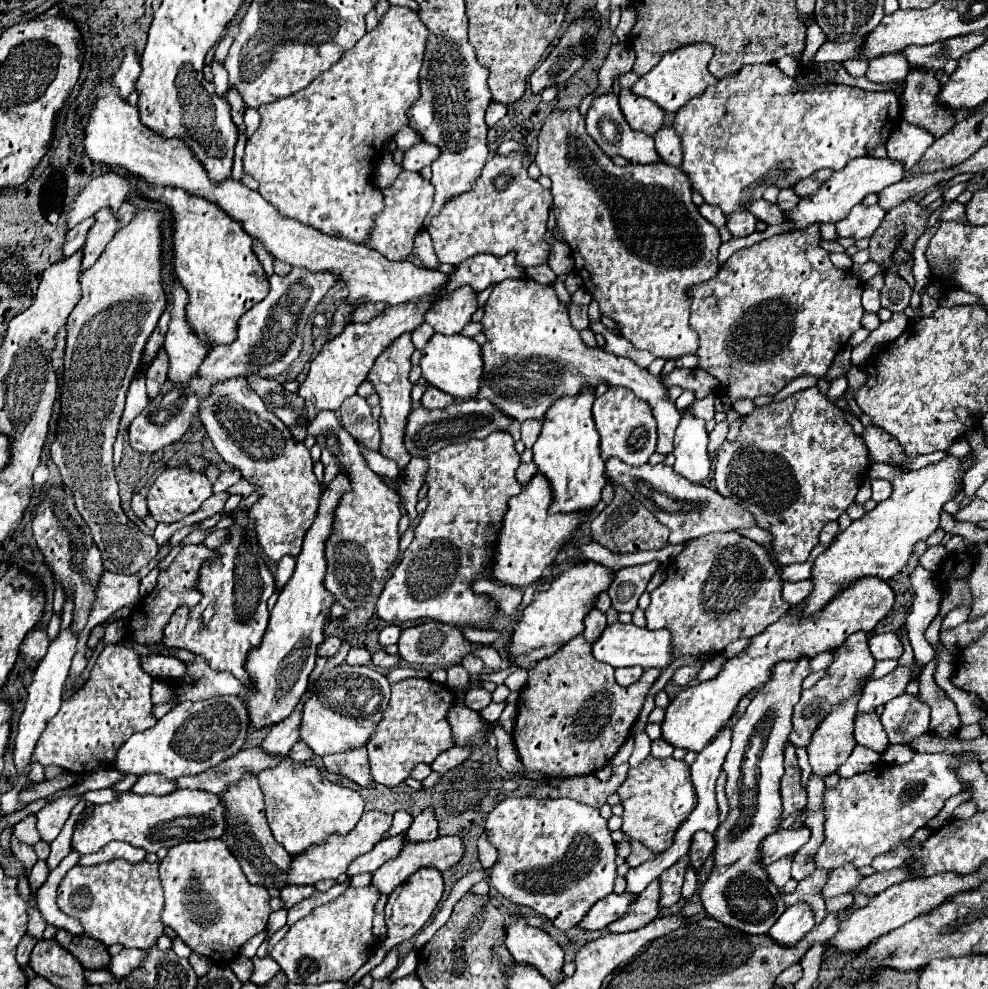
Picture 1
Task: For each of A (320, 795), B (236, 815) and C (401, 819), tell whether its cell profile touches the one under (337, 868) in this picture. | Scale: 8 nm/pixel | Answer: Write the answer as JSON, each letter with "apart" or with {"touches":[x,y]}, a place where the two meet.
{"A":{"touches":[329,835]},"B":{"touches":[287,871]},"C":{"touches":[388,826]}}

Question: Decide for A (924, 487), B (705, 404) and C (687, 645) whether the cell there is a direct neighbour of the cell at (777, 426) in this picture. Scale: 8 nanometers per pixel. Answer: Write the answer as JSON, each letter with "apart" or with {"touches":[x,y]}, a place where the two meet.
{"A":{"touches":[833,539]},"B":"apart","C":{"touches":[773,560]}}

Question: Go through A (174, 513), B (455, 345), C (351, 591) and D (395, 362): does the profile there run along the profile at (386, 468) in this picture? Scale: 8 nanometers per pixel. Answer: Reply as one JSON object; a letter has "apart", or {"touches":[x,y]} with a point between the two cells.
{"A":"apart","B":"apart","C":{"touches":[367,462]},"D":{"touches":[390,459]}}

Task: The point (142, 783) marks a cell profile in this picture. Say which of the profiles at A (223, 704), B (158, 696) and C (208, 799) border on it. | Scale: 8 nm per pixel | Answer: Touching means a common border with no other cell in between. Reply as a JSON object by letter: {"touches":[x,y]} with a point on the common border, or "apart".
{"A":{"touches":[157,774]},"B":"apart","C":{"touches":[152,794]}}

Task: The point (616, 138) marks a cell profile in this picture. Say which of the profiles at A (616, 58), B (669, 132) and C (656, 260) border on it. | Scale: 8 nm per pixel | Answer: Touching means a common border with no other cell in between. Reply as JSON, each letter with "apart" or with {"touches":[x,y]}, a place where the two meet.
{"A":{"touches":[592,100]},"B":{"touches":[655,148]},"C":{"touches":[594,140]}}

